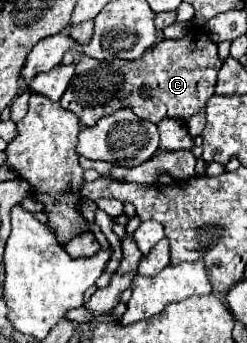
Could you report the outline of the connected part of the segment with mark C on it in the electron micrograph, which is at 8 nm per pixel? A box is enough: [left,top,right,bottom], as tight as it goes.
[60,27,222,127]

